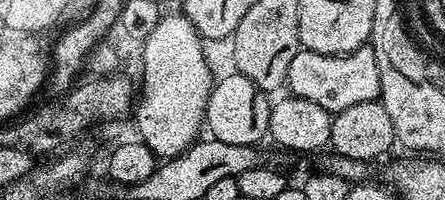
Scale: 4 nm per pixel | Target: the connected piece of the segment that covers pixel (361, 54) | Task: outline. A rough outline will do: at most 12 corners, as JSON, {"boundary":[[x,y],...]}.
{"boundary":[[369,44],[347,54],[298,49],[284,86],[331,115],[379,101]]}

